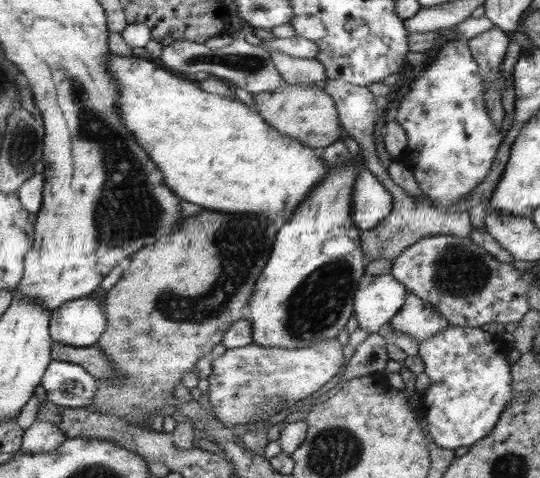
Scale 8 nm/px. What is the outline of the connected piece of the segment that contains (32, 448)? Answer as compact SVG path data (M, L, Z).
M35 420L23 431L19 451L23 453L47 453L59 447L67 437L53 422Z

